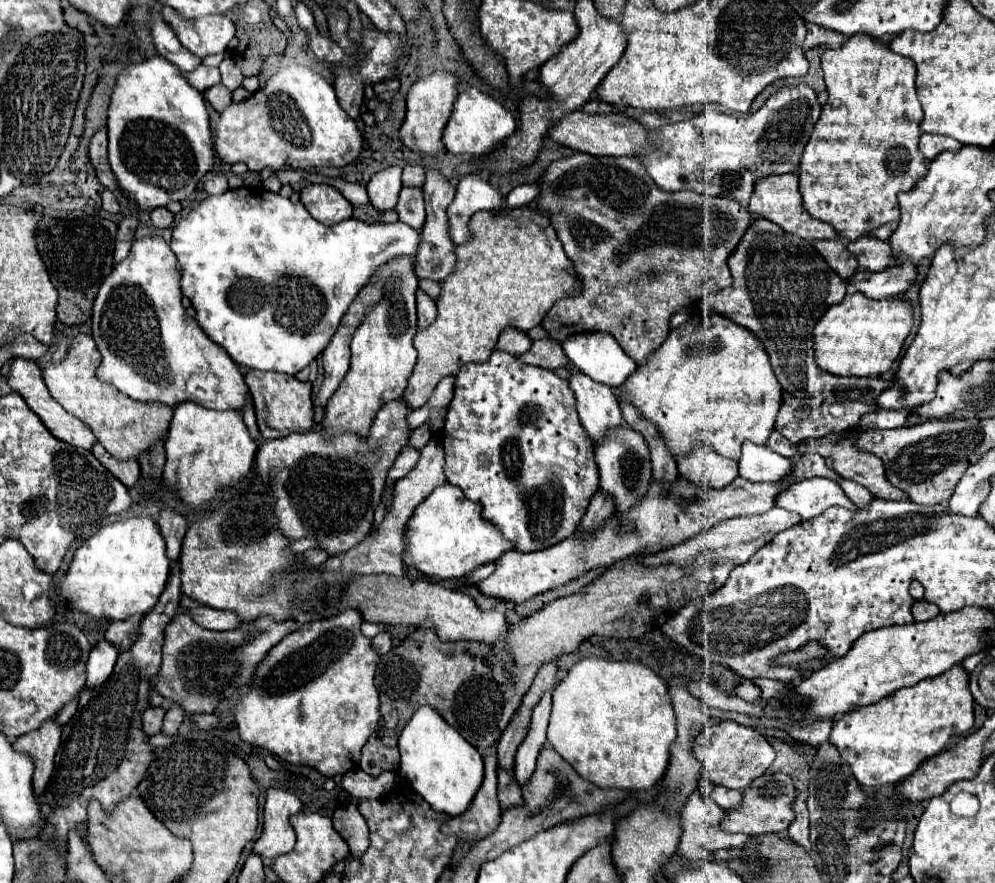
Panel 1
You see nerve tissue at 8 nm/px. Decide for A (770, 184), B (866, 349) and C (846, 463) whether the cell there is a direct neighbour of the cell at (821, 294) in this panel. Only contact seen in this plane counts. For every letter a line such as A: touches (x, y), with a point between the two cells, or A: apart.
A: touches (790, 232)
B: touches (814, 351)
C: touches (826, 435)

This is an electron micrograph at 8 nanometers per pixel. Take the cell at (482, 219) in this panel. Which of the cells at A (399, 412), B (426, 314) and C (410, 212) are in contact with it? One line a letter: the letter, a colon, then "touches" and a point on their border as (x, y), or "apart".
A: touches (406, 404)
B: touches (434, 319)
C: apart

